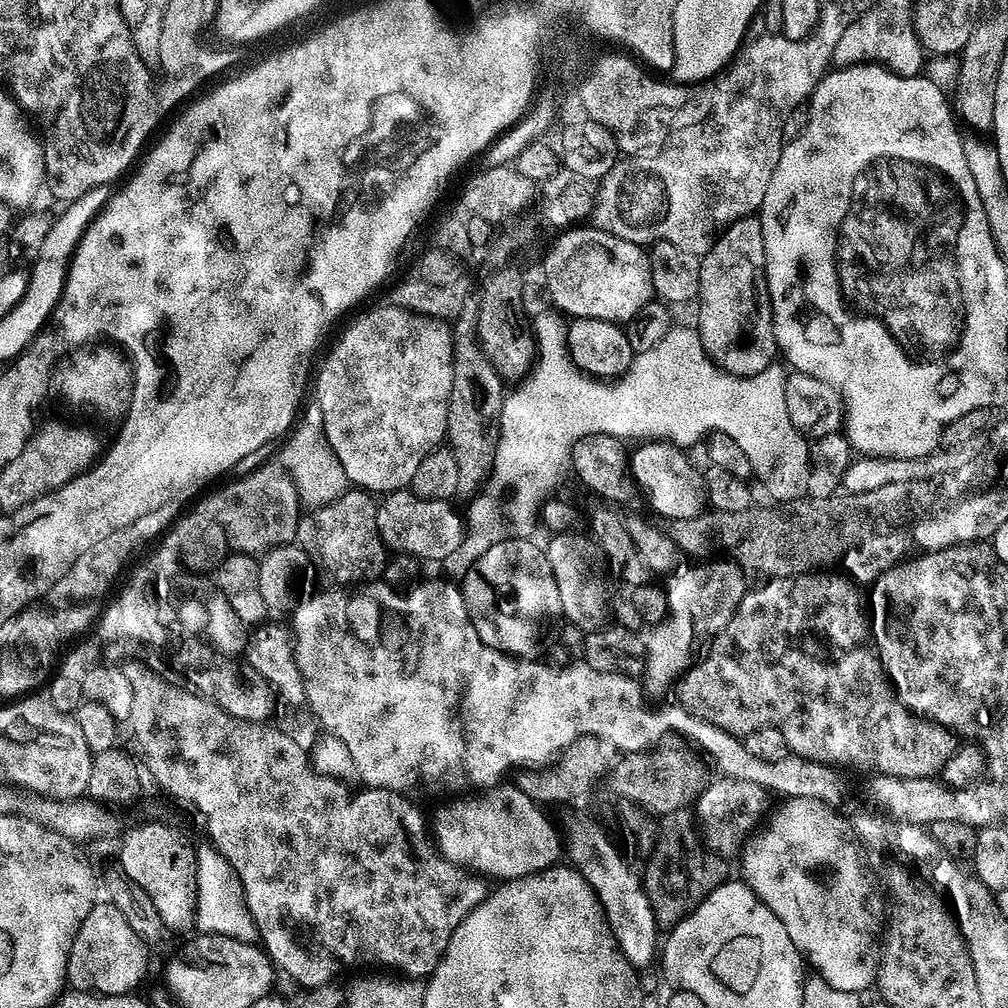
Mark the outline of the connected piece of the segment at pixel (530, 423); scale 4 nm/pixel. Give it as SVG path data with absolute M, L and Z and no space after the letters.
M546 310L531 317L530 332L534 337L534 363L519 381L521 384L504 397L504 405L498 413L500 428L498 424L498 443L494 448L492 470L480 491L467 501L467 538L460 549L442 561L442 568L449 572L445 572L449 577L464 577L468 569L475 565L476 559L490 550L490 546L503 540L527 540L533 535L536 524L538 528L537 516L542 505L552 494L552 487L559 482L564 468L566 472L569 467L574 442L587 436L655 438L657 441L668 441L683 450L691 450L700 439L703 441L713 434L723 434L736 442L742 454L750 458L755 479L764 483L765 490L776 499L773 501L787 502L807 497L810 444L794 426L794 422L790 422L790 414L786 414L788 378L785 369L779 368L779 363L774 362L753 376L735 376L716 367L702 346L699 331L695 327L673 326L666 338L658 342L658 346L633 355L632 365L628 367L621 388L599 388L596 385L599 383L585 378L568 356L568 330L565 321L555 311Z

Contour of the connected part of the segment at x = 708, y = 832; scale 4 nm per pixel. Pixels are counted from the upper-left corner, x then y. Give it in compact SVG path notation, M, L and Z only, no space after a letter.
M716 778L713 784L709 783L705 787L694 804L705 845L722 857L739 857L742 849L749 843L756 823L767 814L768 800L770 794L765 788L758 786L758 782Z

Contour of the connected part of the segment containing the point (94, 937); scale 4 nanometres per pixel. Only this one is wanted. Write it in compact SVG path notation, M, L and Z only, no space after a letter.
M100 900L93 904L90 914L83 919L78 934L75 935L67 956L65 970L65 981L67 985L78 992L85 992L93 995L123 996L136 990L148 966L147 945L140 936L136 935L126 922L125 916L120 910L108 900Z

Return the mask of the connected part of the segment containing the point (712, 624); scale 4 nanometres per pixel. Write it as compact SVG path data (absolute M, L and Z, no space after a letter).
M724 558L697 563L700 564L697 568L684 566L675 573L676 585L667 589L668 619L663 624L655 625L644 642L648 651L648 665L644 668L643 679L646 684L648 680L649 689L664 688L668 683L671 685L679 681L694 663L692 647L696 644L696 636L717 636L722 626L734 618L734 610L738 610L744 595L750 590L743 570L732 560L720 559Z

